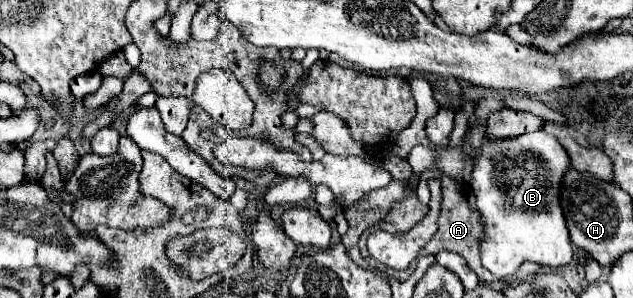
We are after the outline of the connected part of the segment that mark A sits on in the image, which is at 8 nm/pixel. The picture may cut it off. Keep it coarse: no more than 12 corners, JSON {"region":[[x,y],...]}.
{"region":[[442,178],[438,230],[420,256],[442,250],[466,258],[482,282],[484,234],[468,182]]}

